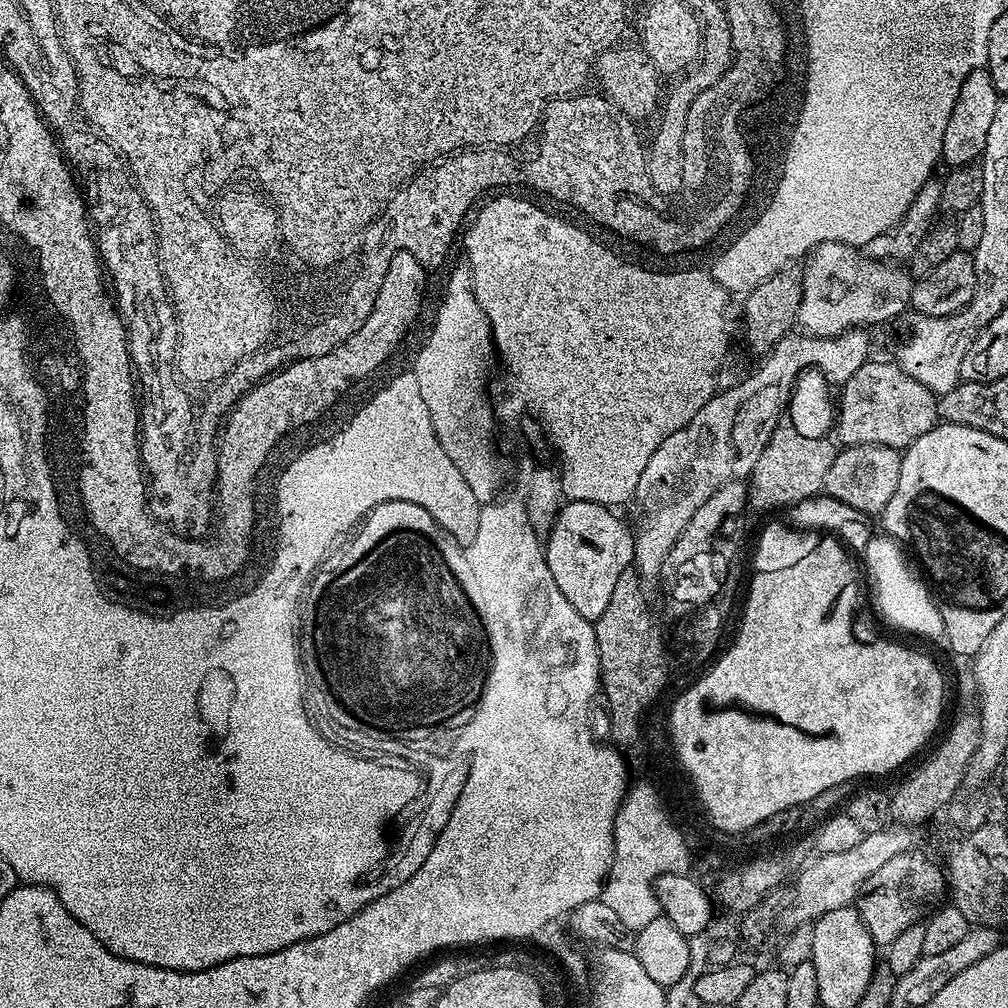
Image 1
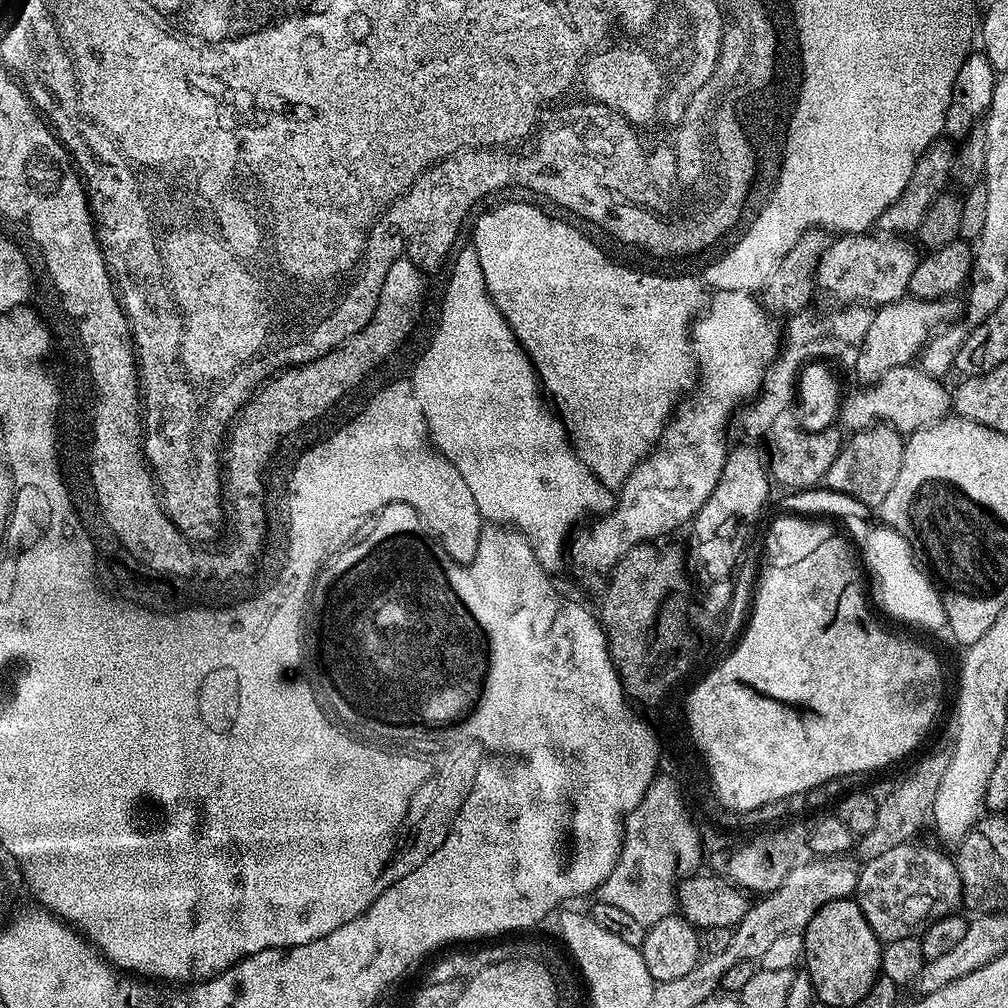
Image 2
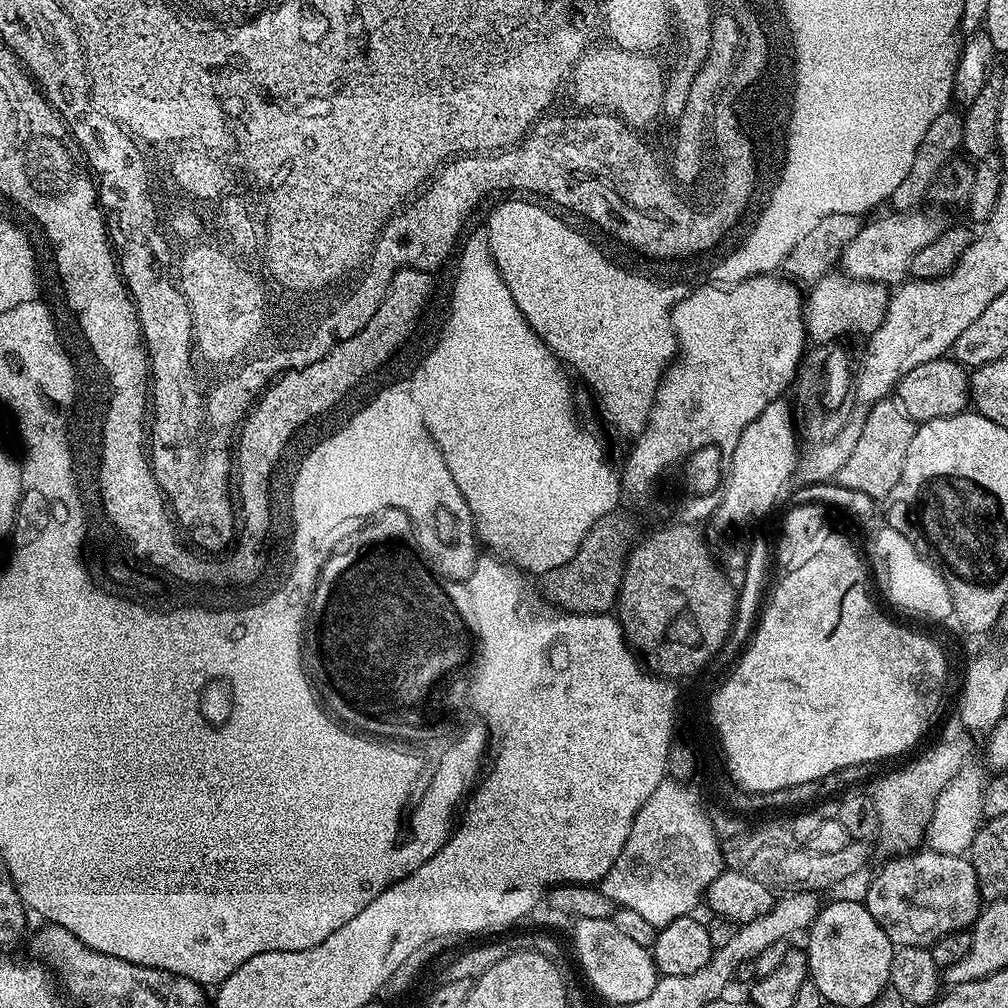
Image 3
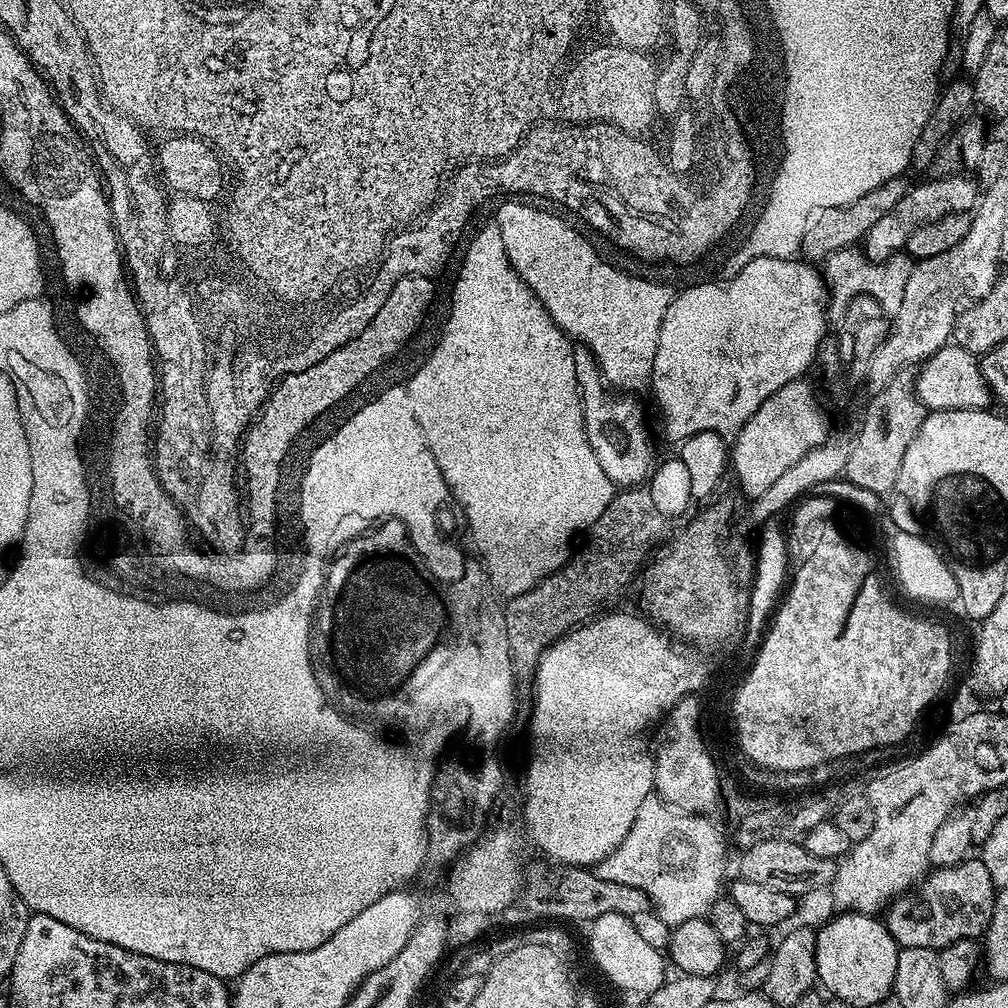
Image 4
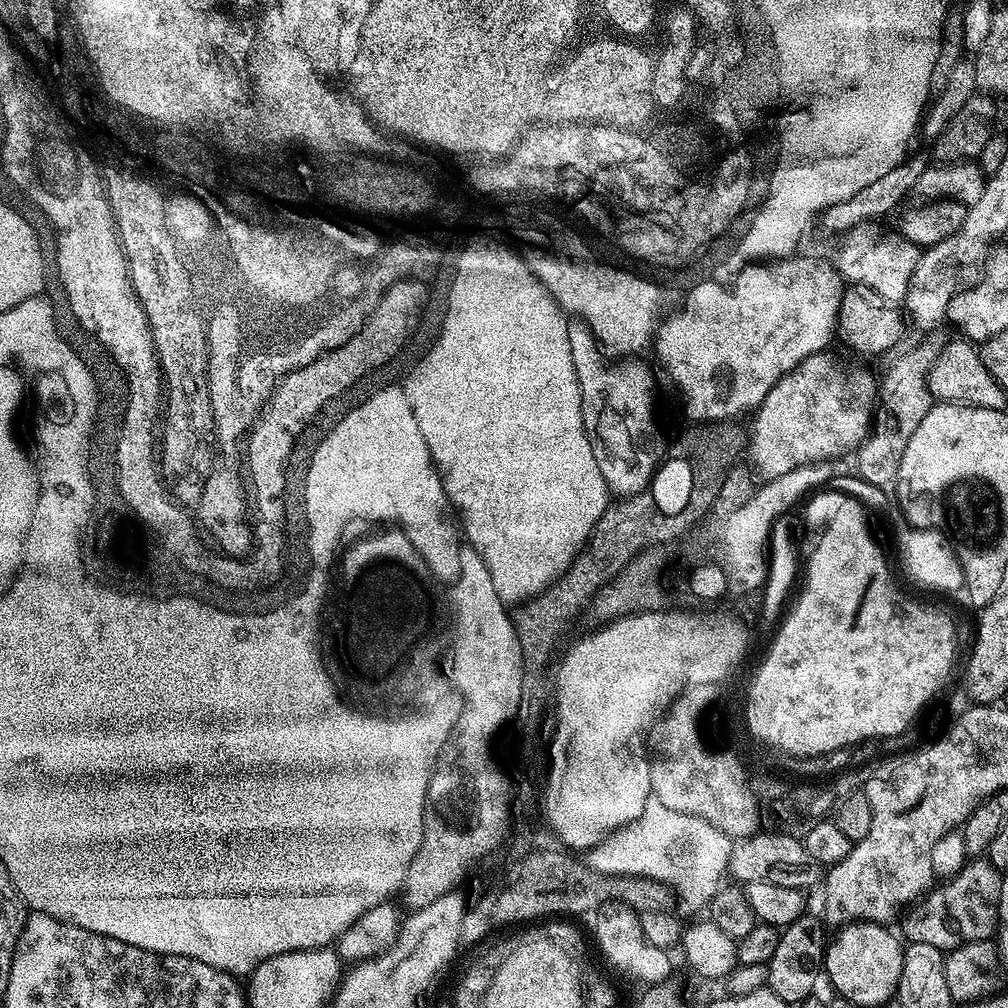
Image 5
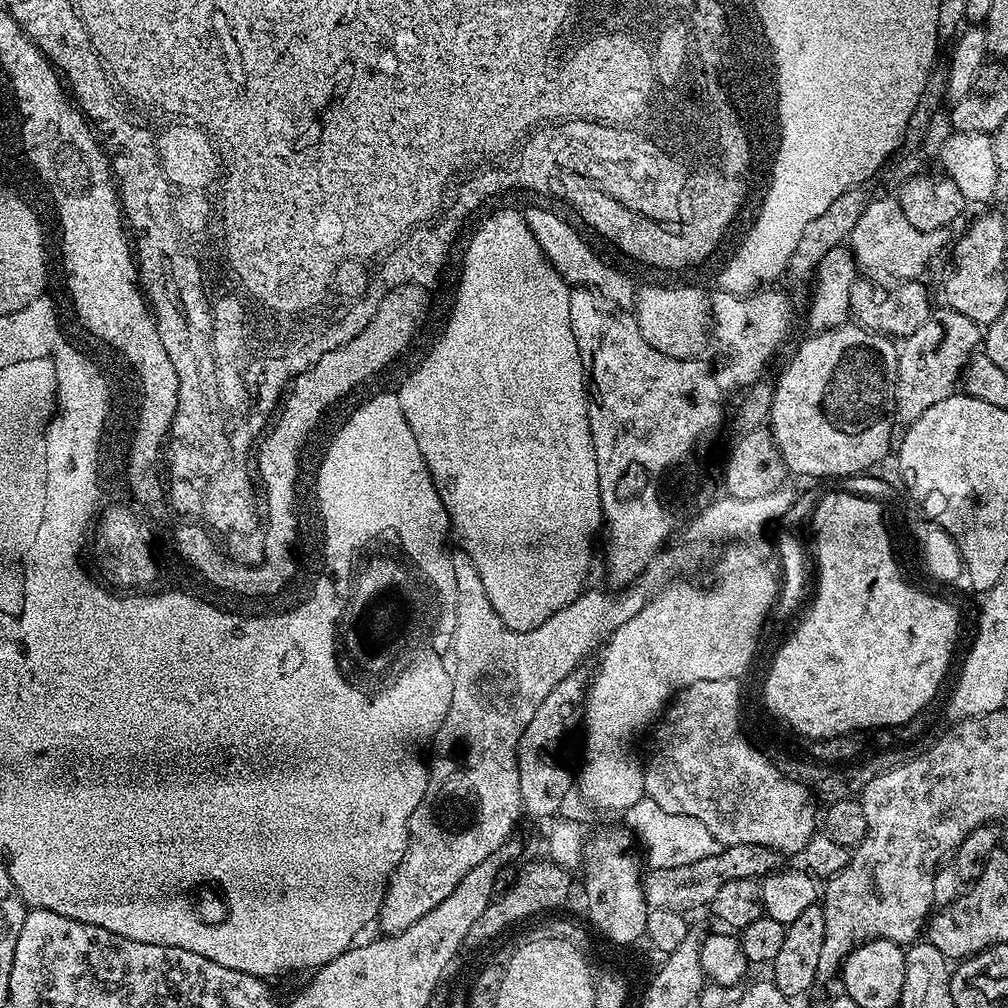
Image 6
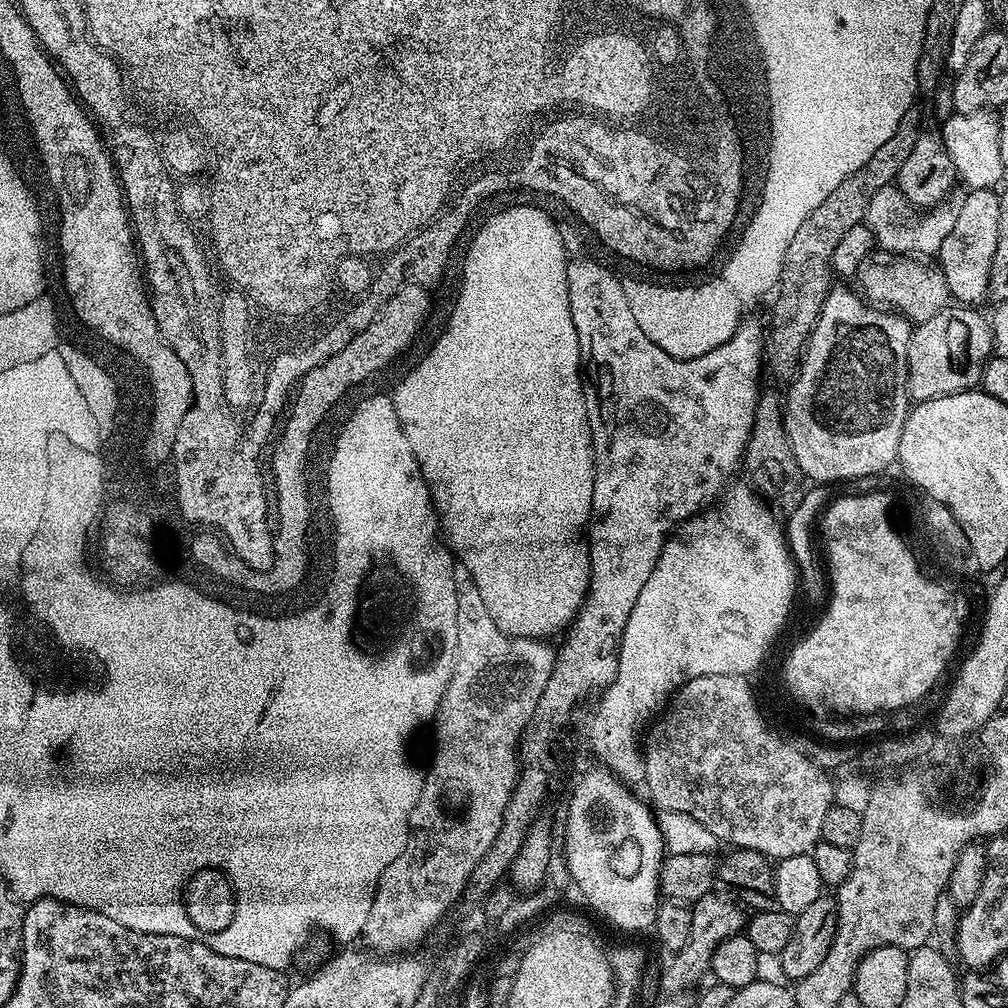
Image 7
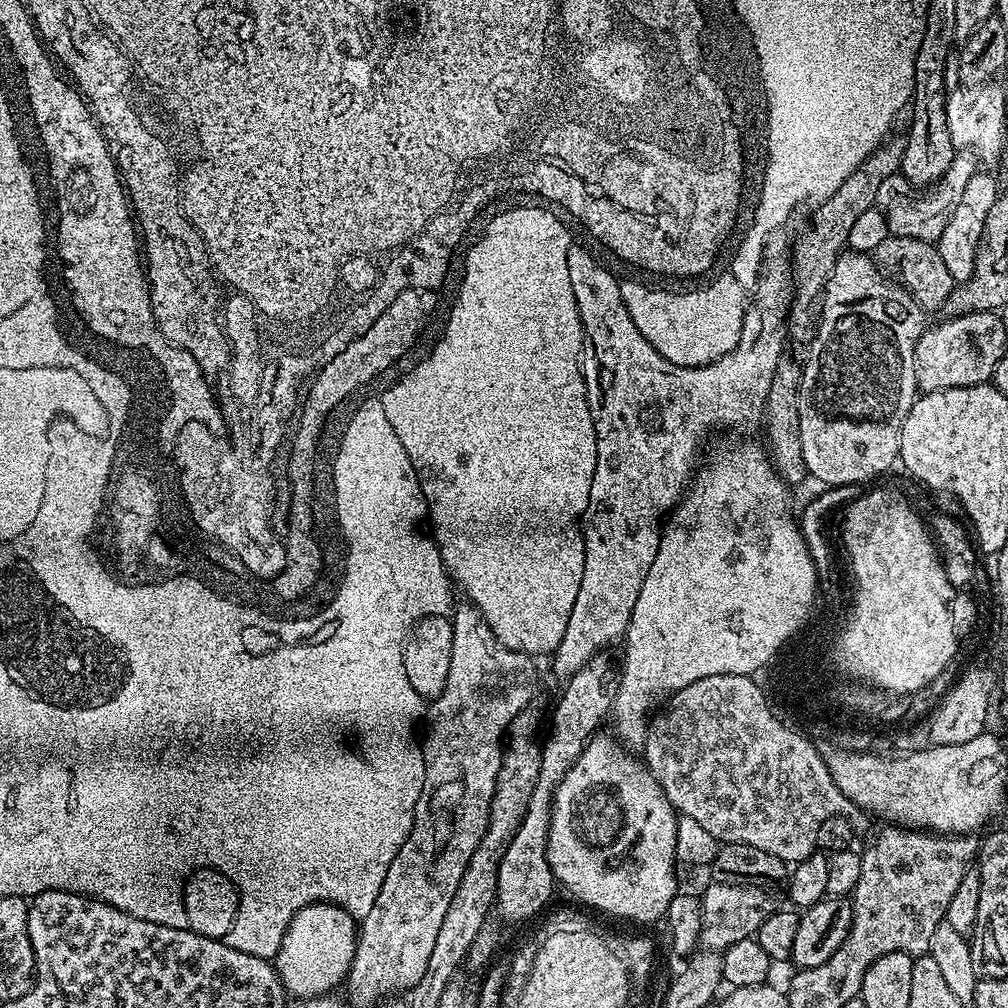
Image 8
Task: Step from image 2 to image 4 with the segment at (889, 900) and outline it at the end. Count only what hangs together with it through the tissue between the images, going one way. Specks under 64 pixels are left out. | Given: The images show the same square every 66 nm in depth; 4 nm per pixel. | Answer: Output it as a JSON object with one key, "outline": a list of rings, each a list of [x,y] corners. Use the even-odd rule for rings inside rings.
{"outline":[[[968,858],[963,863],[929,871],[918,887],[897,896],[886,909],[886,923],[900,948],[935,948],[937,950],[958,942],[961,938],[980,938],[988,929],[996,905],[998,885],[990,878],[990,870],[979,858]]]}

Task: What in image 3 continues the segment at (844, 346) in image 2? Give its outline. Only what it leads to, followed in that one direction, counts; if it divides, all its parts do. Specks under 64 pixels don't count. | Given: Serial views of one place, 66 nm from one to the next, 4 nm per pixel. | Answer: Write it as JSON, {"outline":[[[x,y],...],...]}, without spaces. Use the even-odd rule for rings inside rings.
{"outline":[[[829,274],[823,276],[819,282],[811,285],[806,292],[806,303],[804,305],[804,330],[809,341],[816,344],[831,345],[836,339],[835,336],[848,336],[851,332],[861,332],[864,338],[871,336],[878,326],[882,326],[884,312],[888,309],[890,296],[880,296],[876,292],[876,284],[868,280],[854,280],[843,274]]]}

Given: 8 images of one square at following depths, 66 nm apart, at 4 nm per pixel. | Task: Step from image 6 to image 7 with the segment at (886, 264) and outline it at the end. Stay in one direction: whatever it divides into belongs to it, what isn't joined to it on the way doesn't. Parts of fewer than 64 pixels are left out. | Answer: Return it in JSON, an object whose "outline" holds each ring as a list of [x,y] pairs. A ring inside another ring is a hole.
{"outline":[[[895,183],[883,186],[871,199],[866,219],[875,247],[894,256],[935,257],[940,251],[942,242],[946,242],[947,236],[950,235],[950,230],[954,230],[954,221],[958,218],[958,210],[962,210],[964,198],[965,193],[956,190],[935,208],[921,210],[908,201]]]}

